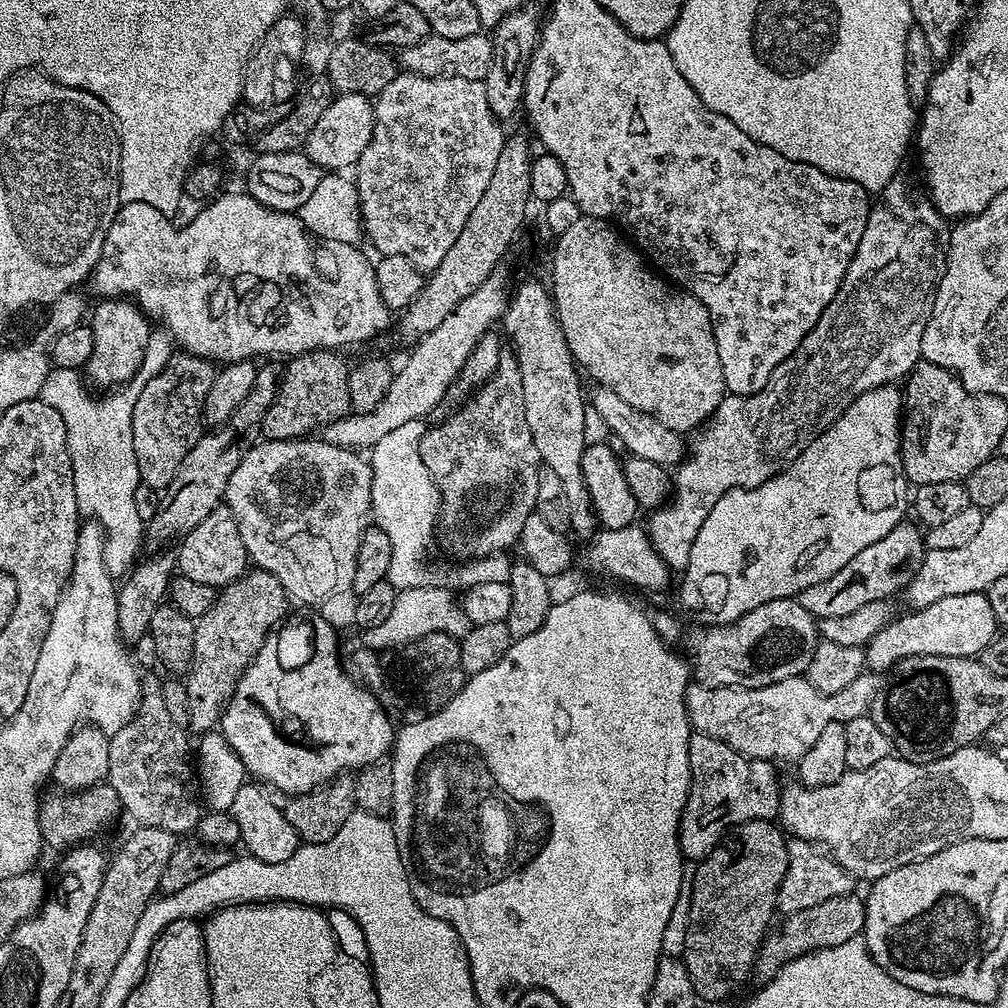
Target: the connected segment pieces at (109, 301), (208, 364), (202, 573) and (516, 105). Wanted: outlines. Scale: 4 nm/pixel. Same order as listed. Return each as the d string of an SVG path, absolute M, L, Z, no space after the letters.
M104 298L100 305L90 312L90 327L94 334L94 354L90 354L86 365L86 376L100 390L112 390L115 384L127 385L138 374L138 366L145 353L147 336L150 331L149 317L128 298Z
M183 350L170 357L166 366L138 394L134 402L134 458L141 485L163 490L174 482L182 458L200 441L206 393L210 391L218 368L213 361Z
M221 502L194 530L190 530L180 541L176 567L179 575L191 578L194 582L206 582L206 586L214 589L225 588L249 569L248 551L242 542L242 533L238 530L238 522L228 509L227 503Z
M527 6L514 9L502 22L498 22L491 33L492 61L490 70L483 78L486 90L486 102L490 102L490 110L496 119L504 122L511 112L519 113L524 102L524 79L526 70L530 66L530 58L540 40L541 17L536 17L536 12Z

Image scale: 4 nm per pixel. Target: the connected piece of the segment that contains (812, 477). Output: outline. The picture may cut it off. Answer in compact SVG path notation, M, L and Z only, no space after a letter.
M885 386L870 390L856 398L827 430L821 432L819 436L815 436L804 447L802 454L798 454L798 458L794 458L794 462L783 468L774 478L762 482L762 486L757 488L731 488L729 492L722 494L722 498L718 498L718 502L714 502L710 514L706 514L706 522L702 522L702 530L698 530L698 538L694 538L694 542L690 546L688 567L682 572L684 585L680 588L681 606L690 615L697 616L700 619L697 621L701 625L733 624L738 618L742 618L742 614L746 614L766 602L796 598L799 597L802 590L806 590L806 586L826 582L826 578L838 574L838 570L842 570L842 566L846 566L846 562L850 562L850 558L862 554L862 550L866 550L866 546L874 546L874 542L886 538L886 534L890 534L890 530L894 530L902 523L905 519L904 511L909 511L910 508L910 481L904 475L900 457L900 426L903 411L904 397L899 387Z

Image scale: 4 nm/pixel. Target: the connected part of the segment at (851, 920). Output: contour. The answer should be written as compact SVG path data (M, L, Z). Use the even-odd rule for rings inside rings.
M856 894L826 898L826 902L818 902L818 906L810 906L810 910L789 912L783 917L784 928L777 927L769 931L760 946L760 954L756 957L755 975L771 978L779 972L782 966L807 952L817 952L820 948L842 946L842 942L850 942L850 938L861 935L866 922L864 900Z

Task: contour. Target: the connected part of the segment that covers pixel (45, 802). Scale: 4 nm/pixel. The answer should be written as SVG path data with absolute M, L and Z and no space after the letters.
M110 783L95 784L93 788L86 788L79 792L65 792L63 790L52 790L40 801L40 838L45 845L57 848L60 854L68 851L69 848L79 848L82 842L92 842L96 835L103 828L108 828L116 820L116 815L121 815L120 799L118 790Z

